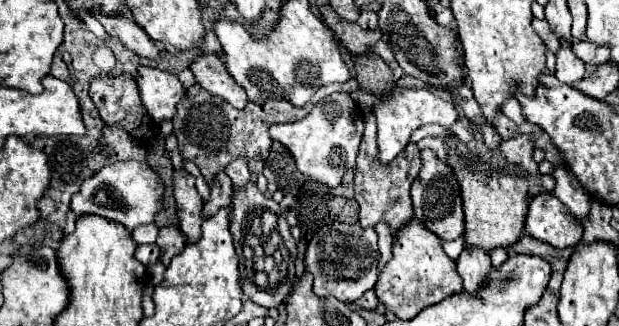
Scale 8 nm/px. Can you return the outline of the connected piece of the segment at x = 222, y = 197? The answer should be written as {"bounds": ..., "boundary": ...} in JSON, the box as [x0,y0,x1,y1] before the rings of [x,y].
{"bounds":[202,171,232,217],"boundary":[[[222,171],[222,173],[218,173],[218,177],[214,177],[214,185],[210,187],[210,197],[204,201],[202,215],[210,217],[220,207],[228,207],[230,209],[230,205],[232,205],[232,181]]]}

